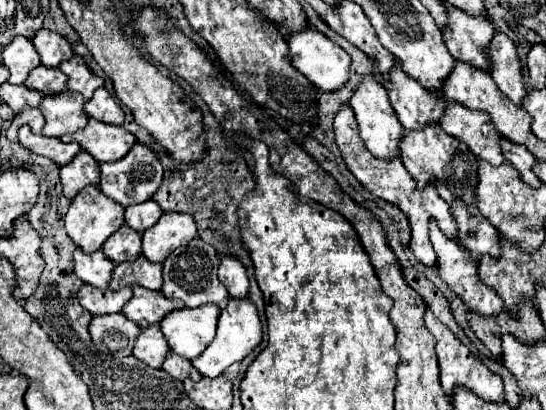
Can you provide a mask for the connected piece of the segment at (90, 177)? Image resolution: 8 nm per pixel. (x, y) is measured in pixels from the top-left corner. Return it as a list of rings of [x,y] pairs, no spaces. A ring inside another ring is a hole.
[[[80,151],[70,163],[60,167],[60,181],[64,195],[68,199],[76,197],[76,193],[82,191],[86,185],[100,183],[98,161],[88,151]]]

